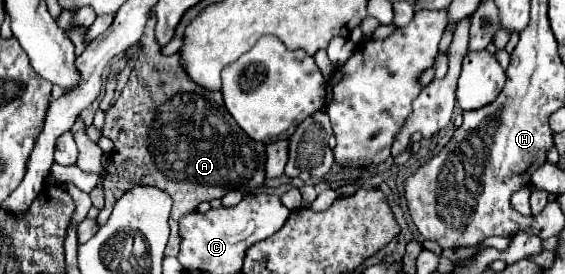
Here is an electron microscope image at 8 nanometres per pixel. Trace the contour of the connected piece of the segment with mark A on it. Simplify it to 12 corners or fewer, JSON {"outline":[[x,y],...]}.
{"outline":[[155,18],[103,136],[103,226],[135,184],[179,218],[265,184],[267,152],[165,58]]}

